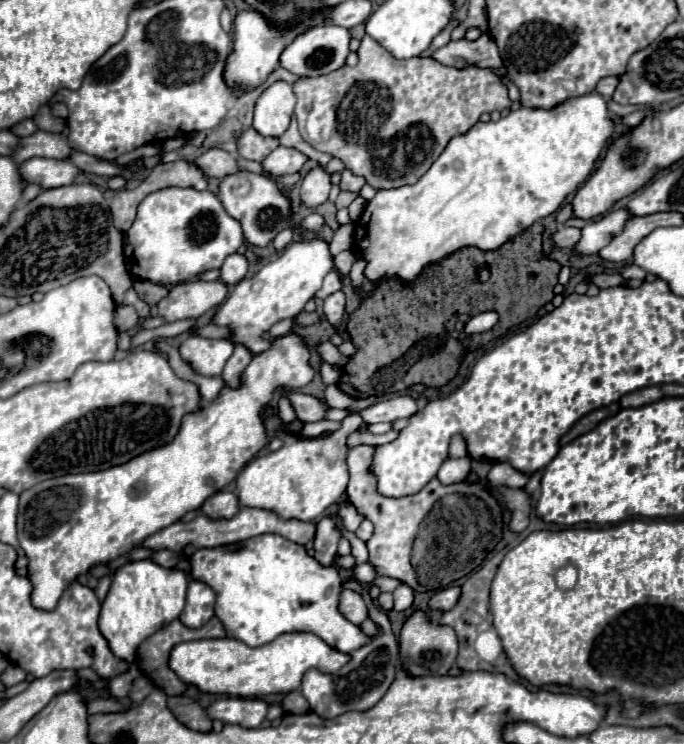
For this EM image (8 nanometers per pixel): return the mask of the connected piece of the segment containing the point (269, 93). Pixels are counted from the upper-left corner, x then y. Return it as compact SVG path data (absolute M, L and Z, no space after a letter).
M274 82L256 100L252 128L262 136L282 136L290 124L294 102L292 86L288 82Z

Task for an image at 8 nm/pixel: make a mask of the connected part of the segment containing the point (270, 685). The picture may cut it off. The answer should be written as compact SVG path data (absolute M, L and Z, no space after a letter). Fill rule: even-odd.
M292 632L292 634L282 634L270 644L260 648L250 648L234 638L180 642L170 650L168 666L184 684L196 686L202 692L256 698L256 696L286 694L290 690L296 690L300 686L302 674L308 668L318 668L330 674L342 668L348 660L350 660L348 654L330 648L314 634Z

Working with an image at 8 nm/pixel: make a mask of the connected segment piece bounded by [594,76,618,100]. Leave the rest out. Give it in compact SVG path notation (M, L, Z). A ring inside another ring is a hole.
M610 76L610 78L602 78L602 82L598 82L598 86L596 86L596 90L594 90L594 92L602 94L602 96L608 100L608 98L612 96L612 92L614 92L616 84L618 84L618 78L616 78L616 76Z

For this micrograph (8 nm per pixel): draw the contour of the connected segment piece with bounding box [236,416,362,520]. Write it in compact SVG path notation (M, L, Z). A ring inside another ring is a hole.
M348 416L342 420L340 430L332 434L318 438L298 438L290 444L284 444L276 452L266 452L264 456L248 462L236 478L236 494L240 504L272 510L282 518L316 520L346 492L350 476L344 462L348 452L346 440L360 424L360 416Z

